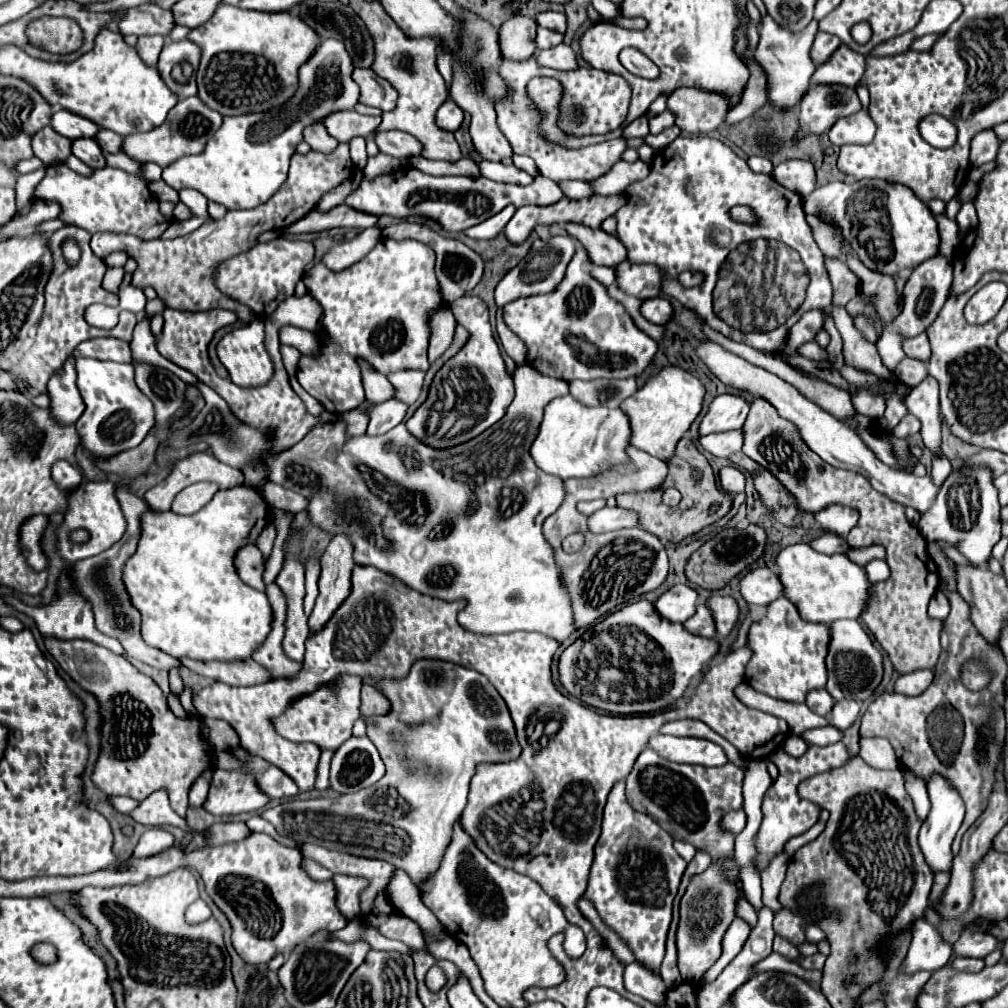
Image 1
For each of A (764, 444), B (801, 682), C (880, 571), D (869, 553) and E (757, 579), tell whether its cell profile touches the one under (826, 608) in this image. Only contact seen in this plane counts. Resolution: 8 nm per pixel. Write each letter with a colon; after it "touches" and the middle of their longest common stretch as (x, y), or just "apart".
A: touches (868, 603)
B: touches (800, 613)
C: touches (867, 575)
D: touches (853, 561)
E: touches (780, 582)

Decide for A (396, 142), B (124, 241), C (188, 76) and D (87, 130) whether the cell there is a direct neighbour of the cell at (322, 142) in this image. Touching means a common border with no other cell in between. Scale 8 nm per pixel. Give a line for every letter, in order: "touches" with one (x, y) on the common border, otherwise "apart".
A: apart
B: touches (323, 152)
C: apart
D: apart

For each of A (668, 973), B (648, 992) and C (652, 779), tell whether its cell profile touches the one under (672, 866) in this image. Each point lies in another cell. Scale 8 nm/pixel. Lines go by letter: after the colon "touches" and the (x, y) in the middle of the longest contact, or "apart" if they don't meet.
A: touches (660, 963)
B: touches (646, 966)
C: touches (646, 812)

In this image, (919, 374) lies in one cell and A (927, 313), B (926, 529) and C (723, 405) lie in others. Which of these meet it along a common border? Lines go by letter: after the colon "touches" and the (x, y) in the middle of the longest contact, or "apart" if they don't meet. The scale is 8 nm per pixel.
A: touches (898, 364)
B: apart
C: apart

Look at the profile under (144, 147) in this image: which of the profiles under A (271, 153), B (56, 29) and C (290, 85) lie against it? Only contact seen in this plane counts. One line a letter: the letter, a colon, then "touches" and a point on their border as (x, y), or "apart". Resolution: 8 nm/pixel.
A: touches (199, 152)
B: apart
C: touches (210, 107)

